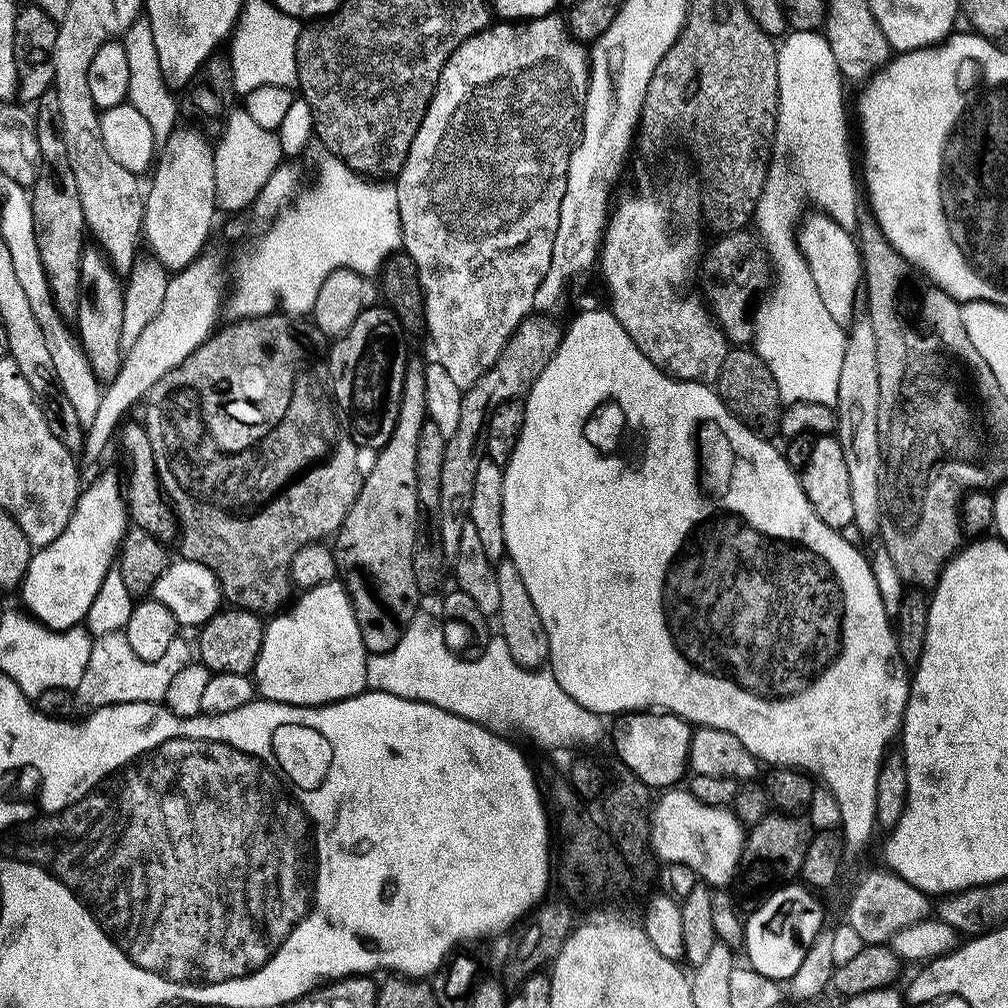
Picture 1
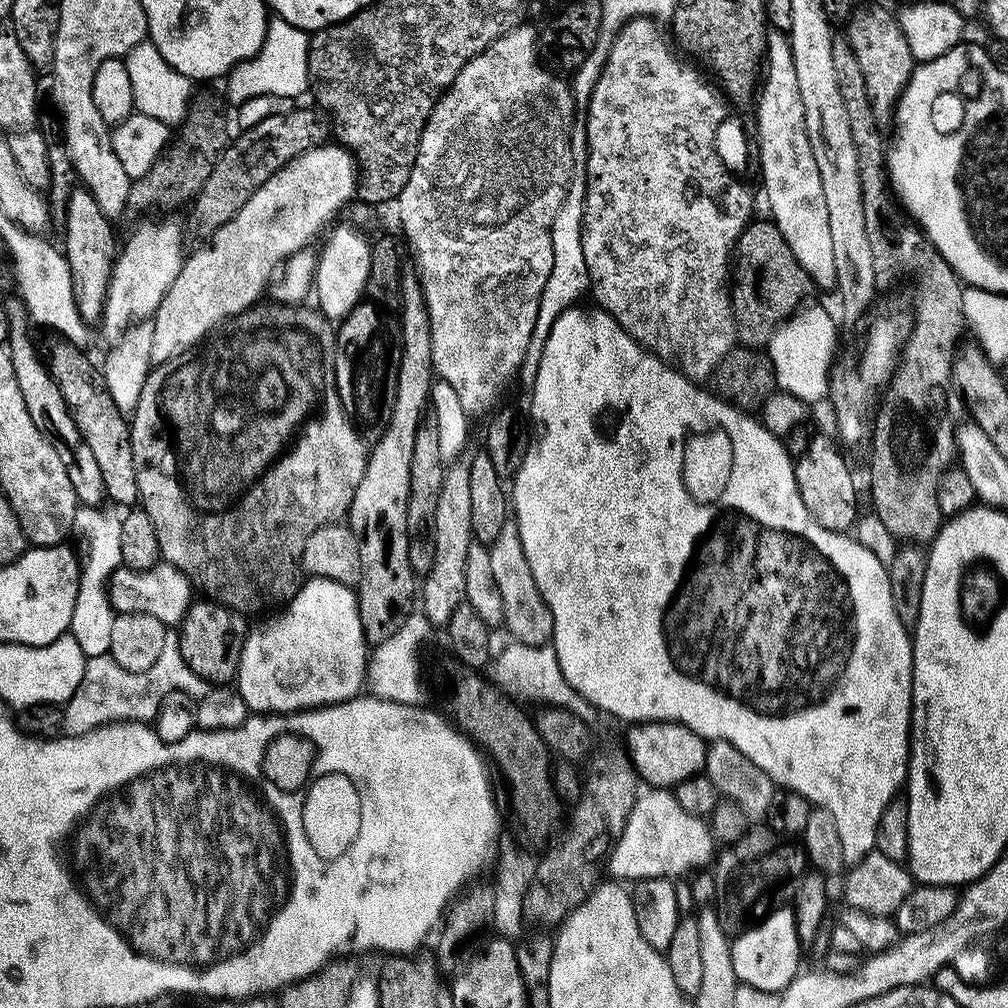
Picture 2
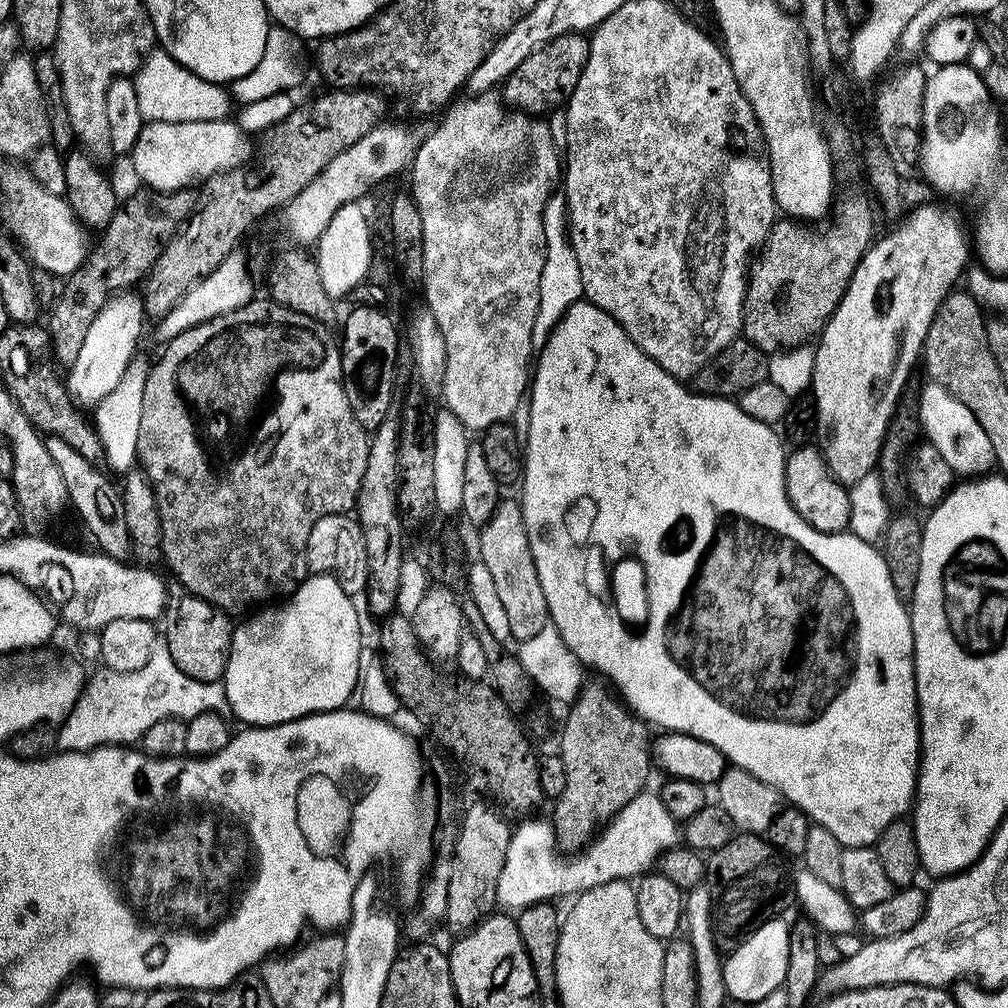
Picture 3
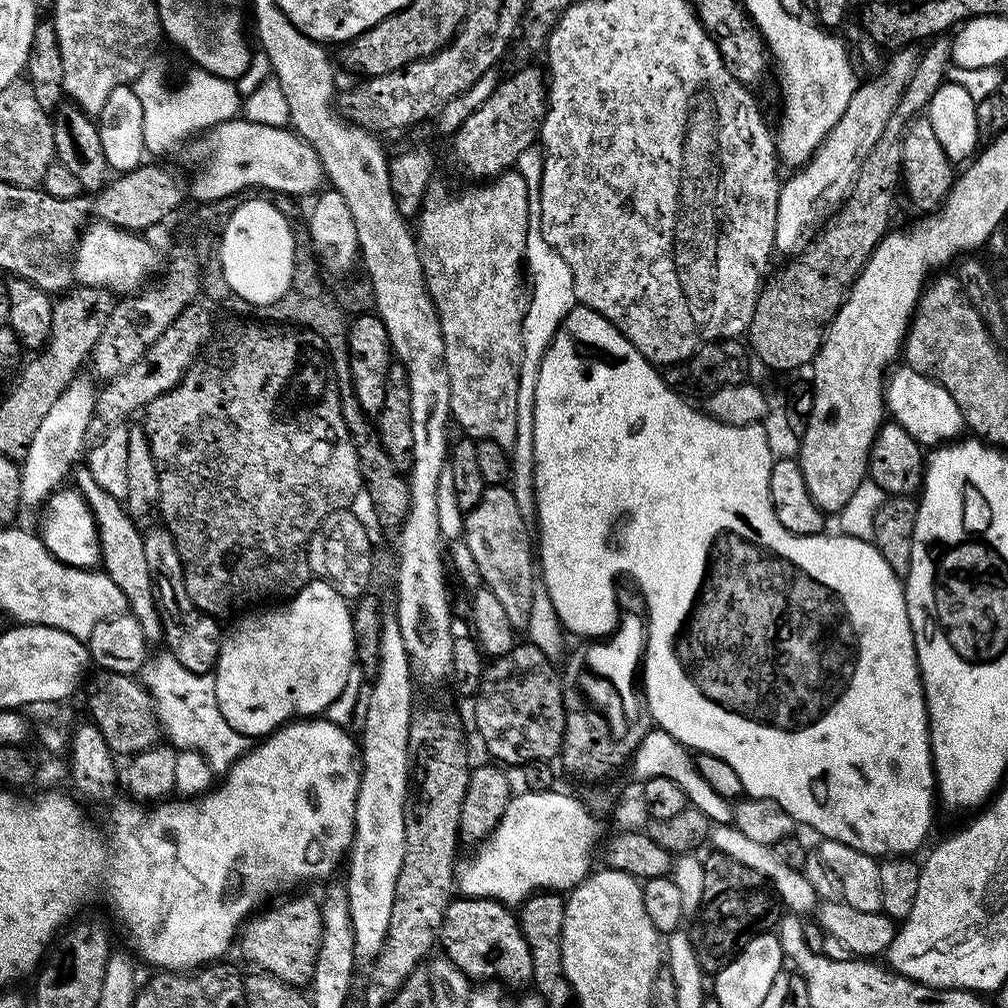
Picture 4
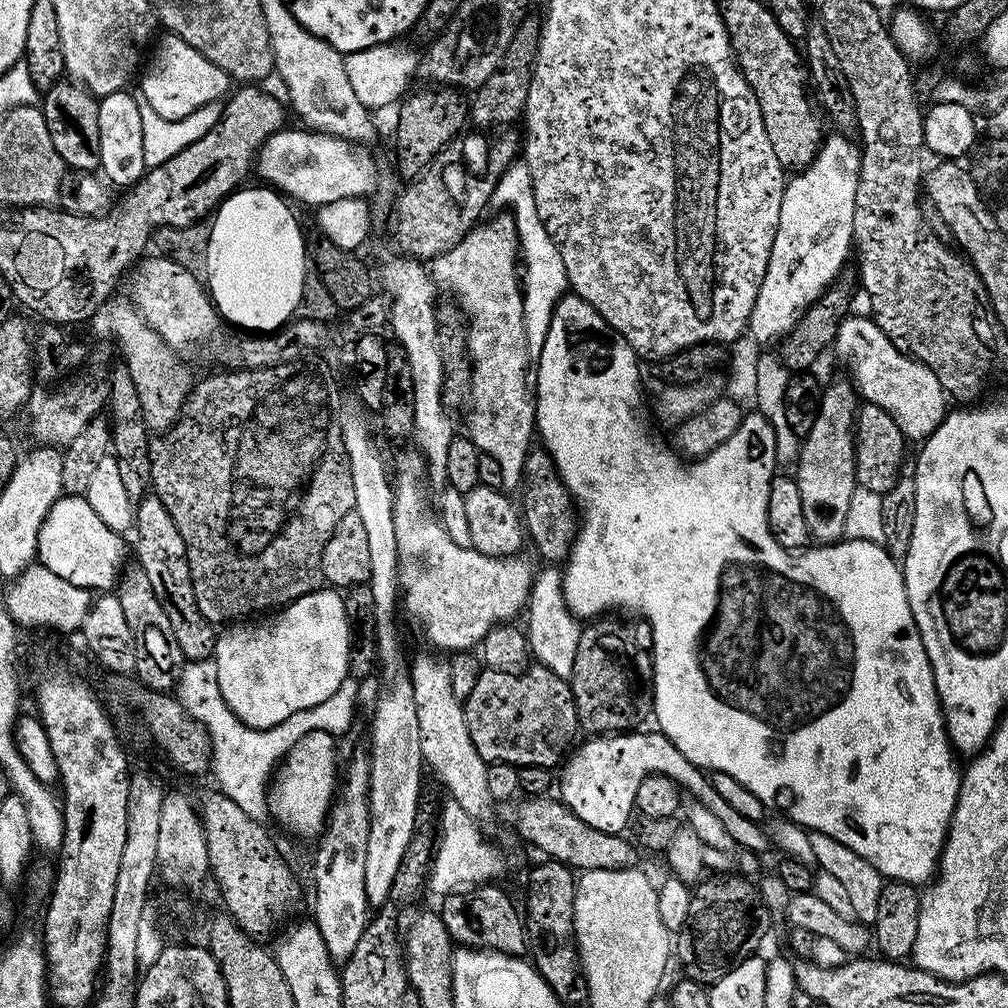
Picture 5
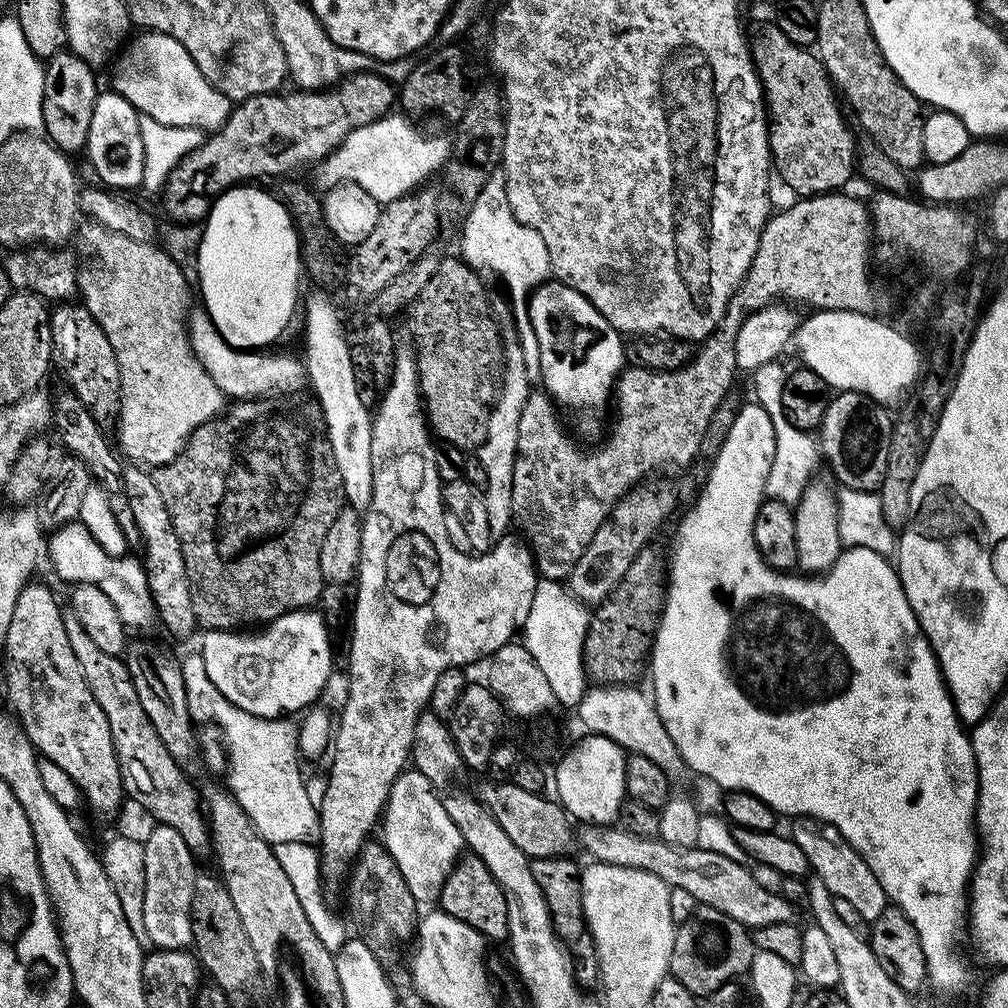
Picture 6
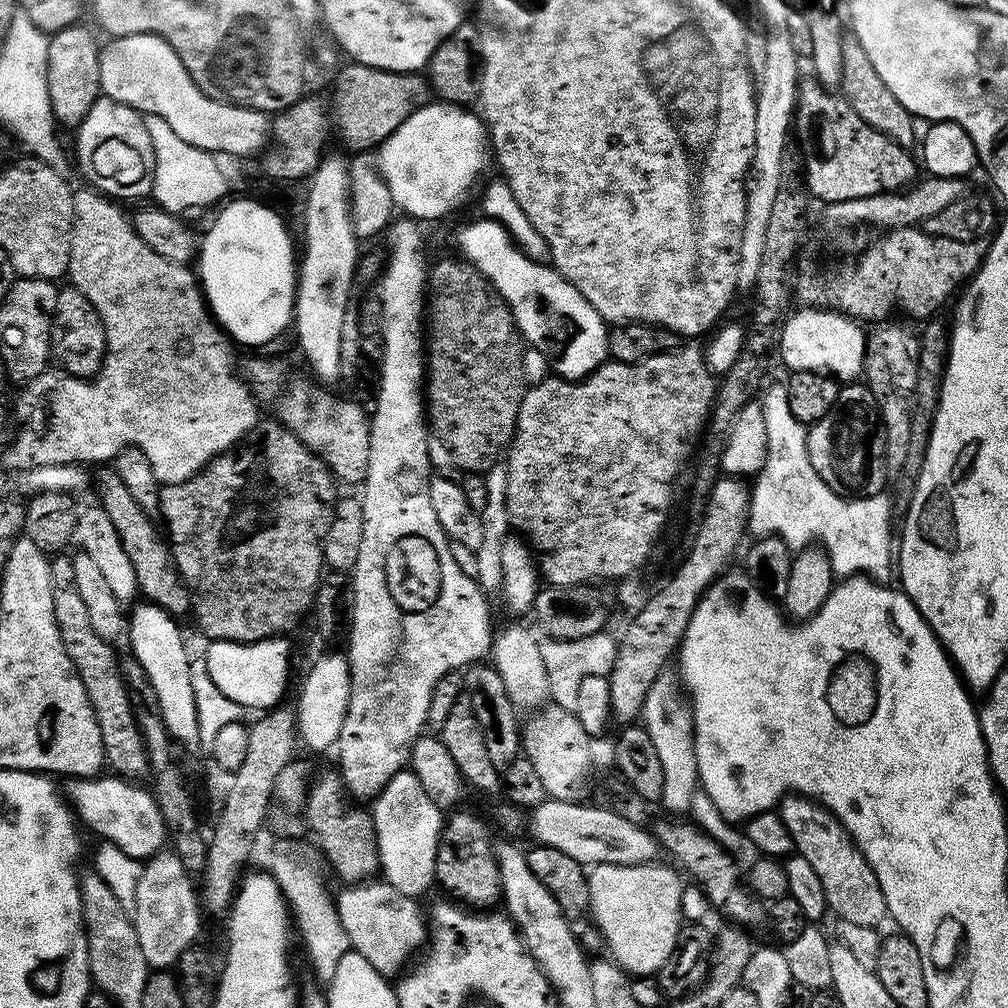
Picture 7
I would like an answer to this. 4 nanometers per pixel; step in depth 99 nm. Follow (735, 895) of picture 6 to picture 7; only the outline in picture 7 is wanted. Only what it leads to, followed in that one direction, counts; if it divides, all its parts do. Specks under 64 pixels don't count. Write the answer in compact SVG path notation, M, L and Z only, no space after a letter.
M551 798L543 800L530 812L535 839L546 846L554 846L554 850L562 850L562 854L570 854L570 858L585 866L650 864L659 857L656 855L661 855L662 849L647 827L620 818L611 807L595 808L584 803Z

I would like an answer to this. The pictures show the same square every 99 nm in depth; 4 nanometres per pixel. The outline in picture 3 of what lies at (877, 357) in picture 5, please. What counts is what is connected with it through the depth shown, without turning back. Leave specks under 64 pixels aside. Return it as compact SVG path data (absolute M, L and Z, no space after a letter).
M925 383L920 392L920 401L916 404L915 419L918 421L919 431L924 431L923 439L946 458L953 473L960 478L976 478L981 474L993 471L992 447L990 438L986 438L986 430L978 426L978 418L958 402L958 398L950 395L945 388L937 384Z

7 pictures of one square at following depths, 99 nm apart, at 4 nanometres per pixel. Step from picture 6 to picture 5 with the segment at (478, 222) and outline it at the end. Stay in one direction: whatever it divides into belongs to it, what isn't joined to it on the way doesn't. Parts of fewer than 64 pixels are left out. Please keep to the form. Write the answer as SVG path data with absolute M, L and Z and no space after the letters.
M517 158L502 174L496 183L495 203L509 204L512 207L516 225L518 252L522 257L522 291L524 293L524 329L526 330L526 346L529 361L539 361L542 346L546 342L546 330L550 330L552 315L556 303L569 291L566 278L566 266L562 266L562 254L558 254L558 246L546 234L546 226L542 226L542 218L538 218L538 206L534 202L534 190L530 170Z

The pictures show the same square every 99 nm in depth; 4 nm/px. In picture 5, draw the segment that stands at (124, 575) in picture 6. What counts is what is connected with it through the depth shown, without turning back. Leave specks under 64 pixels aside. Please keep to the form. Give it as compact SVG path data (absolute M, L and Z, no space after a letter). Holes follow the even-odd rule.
M61 495L50 506L38 530L36 554L46 570L54 570L58 578L74 582L74 586L89 590L112 590L117 587L124 561L125 537L110 529L83 495ZM100 588L100 589L96 589Z

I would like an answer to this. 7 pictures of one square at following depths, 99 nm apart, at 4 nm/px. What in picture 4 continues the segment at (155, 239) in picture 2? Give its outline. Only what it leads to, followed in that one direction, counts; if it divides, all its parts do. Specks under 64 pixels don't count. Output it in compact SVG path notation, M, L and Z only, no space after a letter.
M84 379L73 380L72 385L60 395L54 406L50 406L46 418L42 418L41 424L38 425L34 442L30 442L30 450L20 464L21 505L43 505L44 501L65 483L64 475L68 471L68 475L73 471L77 463L75 460L79 456L81 459L82 451L85 449L84 438L88 438L90 434L88 424L92 421L97 396L97 389L92 388L91 382Z

